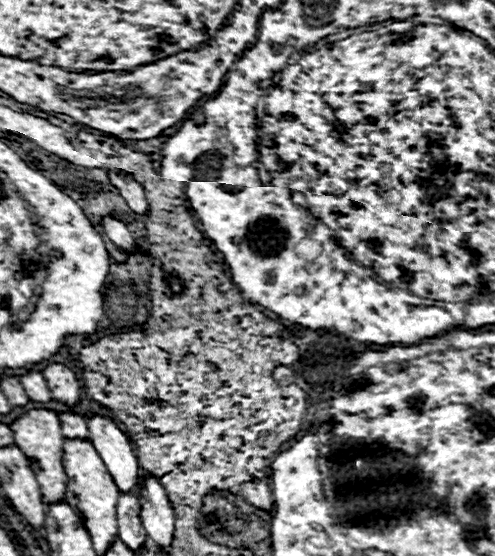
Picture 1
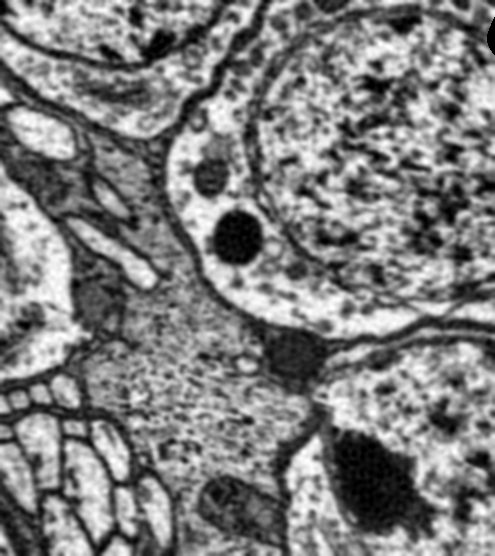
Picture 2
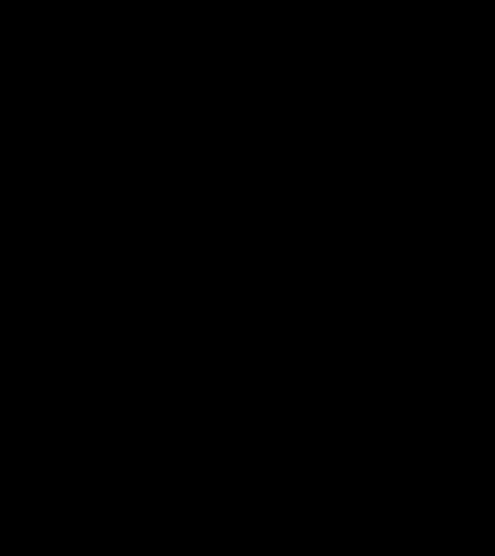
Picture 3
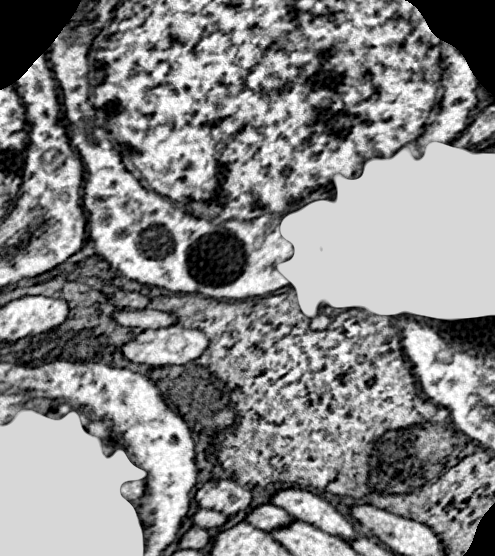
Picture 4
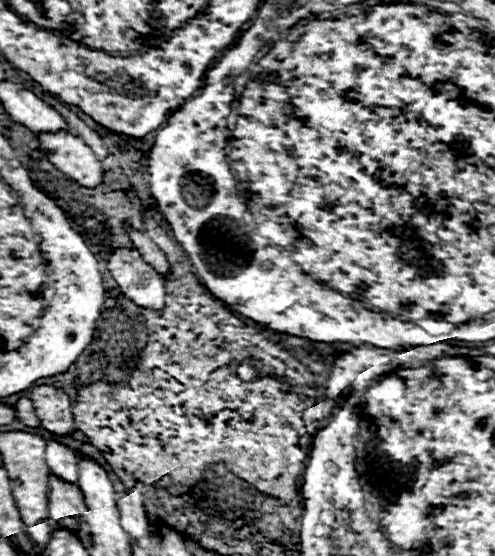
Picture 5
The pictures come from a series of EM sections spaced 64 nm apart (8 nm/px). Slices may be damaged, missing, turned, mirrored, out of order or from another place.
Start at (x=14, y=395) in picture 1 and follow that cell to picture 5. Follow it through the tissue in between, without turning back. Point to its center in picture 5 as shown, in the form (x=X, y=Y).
(x=2, y=415)

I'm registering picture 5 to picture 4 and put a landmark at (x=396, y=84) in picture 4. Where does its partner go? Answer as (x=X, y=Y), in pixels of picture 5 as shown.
(x=484, y=263)

